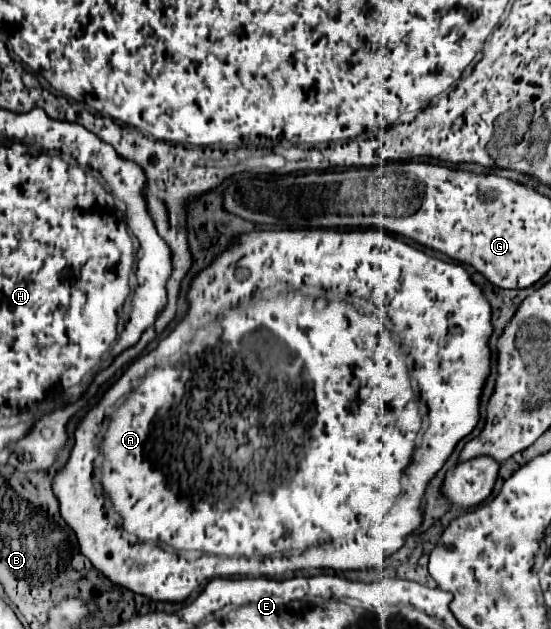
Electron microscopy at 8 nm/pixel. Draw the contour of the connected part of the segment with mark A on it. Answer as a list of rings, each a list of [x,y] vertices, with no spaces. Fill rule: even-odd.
[[[286,229],[286,231],[252,231],[252,233],[242,233],[242,235],[238,235],[238,239],[234,239],[234,243],[232,243],[232,245],[230,245],[230,249],[226,249],[226,251],[222,251],[222,255],[216,255],[216,257],[214,257],[214,259],[212,259],[212,263],[210,263],[210,265],[208,265],[208,267],[207,267],[207,268],[205,268],[205,269],[204,269],[204,270],[202,270],[202,271],[200,271],[200,273],[198,273],[198,275],[196,275],[196,277],[194,277],[194,279],[192,279],[192,283],[191,283],[191,286],[190,286],[190,289],[189,289],[189,291],[188,291],[188,294],[187,294],[187,299],[188,299],[188,300],[189,300],[189,310],[188,310],[188,314],[186,314],[186,316],[185,316],[185,317],[184,317],[184,318],[183,318],[183,319],[182,319],[182,320],[181,320],[181,321],[180,321],[180,322],[179,322],[179,323],[178,323],[178,324],[177,324],[177,325],[176,325],[176,327],[175,327],[175,328],[174,328],[174,329],[173,329],[173,330],[172,330],[172,331],[171,331],[171,332],[170,332],[170,334],[169,334],[169,335],[168,335],[168,336],[167,336],[167,337],[165,337],[165,338],[162,338],[162,339],[161,339],[161,340],[160,340],[160,341],[159,341],[159,344],[158,344],[158,346],[157,346],[157,348],[155,348],[155,349],[154,349],[154,350],[153,350],[153,351],[151,351],[151,352],[149,352],[149,353],[147,353],[147,354],[144,354],[144,355],[142,355],[142,356],[140,356],[140,357],[138,357],[138,358],[136,358],[136,359],[135,359],[135,360],[134,360],[134,361],[133,361],[133,362],[132,362],[132,363],[131,363],[131,364],[130,364],[130,365],[129,365],[129,367],[127,367],[127,368],[126,368],[126,369],[125,369],[125,371],[124,371],[124,372],[123,372],[123,374],[122,374],[122,375],[121,375],[121,377],[120,377],[120,378],[119,378],[119,379],[118,379],[118,380],[117,380],[117,381],[116,381],[116,382],[115,382],[115,383],[114,383],[114,384],[113,384],[113,385],[112,385],[112,386],[111,386],[111,387],[110,387],[110,388],[109,388],[109,389],[107,389],[107,390],[106,390],[106,391],[105,391],[105,392],[104,392],[104,394],[103,394],[103,396],[102,396],[102,397],[101,397],[101,399],[100,399],[100,401],[99,401],[99,402],[98,402],[98,403],[97,403],[97,404],[95,404],[95,405],[94,405],[94,406],[93,406],[93,407],[92,407],[92,408],[91,408],[91,409],[90,409],[90,411],[89,411],[89,412],[88,412],[88,413],[87,413],[87,414],[86,414],[86,416],[85,416],[85,417],[84,417],[84,419],[82,419],[82,421],[80,421],[80,425],[78,425],[78,429],[76,429],[76,431],[74,431],[74,447],[72,447],[72,451],[70,451],[70,459],[68,459],[68,461],[66,461],[66,465],[64,465],[64,469],[62,469],[62,471],[58,471],[58,473],[56,473],[56,475],[54,475],[54,483],[52,483],[52,487],[54,487],[54,495],[56,495],[56,499],[58,499],[58,503],[60,503],[60,515],[62,515],[62,519],[64,519],[64,521],[66,521],[66,525],[70,525],[70,527],[72,527],[72,531],[74,531],[74,533],[76,533],[76,537],[78,537],[78,545],[80,545],[80,553],[82,553],[82,555],[84,555],[84,557],[86,557],[86,559],[90,559],[90,563],[92,563],[92,565],[94,565],[94,567],[96,567],[96,569],[98,569],[98,571],[100,571],[100,573],[104,573],[104,575],[106,575],[106,577],[108,577],[108,579],[110,579],[110,581],[112,581],[112,583],[114,583],[114,585],[120,585],[120,587],[126,587],[126,589],[130,589],[130,591],[134,591],[134,593],[140,593],[140,595],[146,595],[146,597],[150,597],[150,599],[154,599],[154,601],[164,601],[164,603],[182,603],[182,601],[184,601],[184,599],[188,599],[188,597],[190,597],[190,593],[192,593],[192,591],[194,591],[194,589],[198,589],[198,587],[202,587],[202,585],[206,585],[206,581],[210,581],[210,579],[216,579],[216,577],[234,577],[234,575],[246,575],[246,577],[262,577],[262,575],[266,575],[266,577],[278,577],[278,575],[284,575],[284,573],[290,573],[290,571],[298,571],[298,569],[308,569],[308,567],[314,567],[314,569],[338,569],[338,571],[364,571],[364,569],[382,569],[382,567],[384,567],[384,559],[388,559],[388,557],[390,557],[390,555],[394,555],[394,553],[396,553],[396,551],[398,551],[398,549],[400,549],[400,547],[402,547],[402,545],[404,545],[404,543],[406,543],[406,537],[408,537],[408,535],[412,535],[412,533],[414,533],[414,531],[416,531],[416,529],[418,529],[418,527],[420,527],[420,523],[422,523],[422,517],[424,517],[424,515],[422,515],[422,497],[424,497],[424,493],[426,493],[426,487],[428,487],[428,483],[430,483],[430,479],[432,479],[432,477],[434,477],[434,475],[436,475],[436,473],[438,473],[438,471],[440,471],[440,469],[442,469],[442,465],[444,465],[444,463],[446,463],[446,461],[448,461],[448,457],[450,457],[450,455],[452,455],[452,451],[454,451],[454,447],[456,447],[456,445],[458,445],[458,441],[460,441],[460,439],[464,439],[464,437],[466,437],[466,435],[470,435],[470,433],[472,433],[472,431],[474,431],[474,429],[476,429],[476,425],[478,425],[478,421],[480,421],[480,397],[482,397],[482,387],[484,387],[484,381],[486,381],[486,377],[488,377],[488,373],[490,373],[490,341],[488,341],[488,339],[490,339],[490,335],[492,335],[492,331],[494,331],[494,325],[492,325],[492,307],[490,307],[490,303],[488,303],[488,299],[486,299],[486,295],[484,295],[484,291],[482,291],[482,289],[480,289],[480,287],[478,287],[478,285],[476,285],[476,283],[474,283],[474,281],[472,281],[472,279],[470,279],[470,275],[468,275],[468,271],[466,271],[466,269],[464,269],[464,267],[462,267],[462,265],[458,265],[458,263],[446,263],[446,261],[440,261],[440,259],[436,259],[436,257],[430,257],[430,255],[426,255],[426,253],[424,253],[424,251],[420,251],[420,249],[416,249],[416,247],[412,247],[412,245],[408,245],[408,243],[404,243],[404,241],[398,241],[398,239],[394,239],[394,237],[390,237],[390,235],[388,235],[388,233],[386,233],[386,231],[382,231],[382,229],[366,229],[366,230],[352,230],[352,231],[334,231],[334,229],[308,229],[308,231],[306,231],[306,229],[296,229],[296,231],[290,231],[290,229]],[[310,286],[314,286],[314,287],[322,287],[322,289],[323,289],[323,291],[324,291],[324,292],[325,292],[325,295],[321,295],[321,296],[319,296],[319,297],[312,297],[312,296],[311,296],[311,294],[312,294],[312,292],[313,292],[313,290],[312,290],[312,287],[310,287]],[[326,289],[328,289],[328,291],[332,291],[332,293],[334,293],[334,295],[338,295],[338,299],[329,299],[329,298],[328,298],[328,297],[327,297],[327,296],[326,296]],[[348,295],[350,295],[350,297],[354,297],[354,295],[356,295],[356,297],[380,297],[380,305],[382,305],[382,307],[388,307],[388,315],[390,315],[390,319],[392,319],[392,321],[394,321],[394,336],[395,336],[395,337],[397,337],[397,339],[398,339],[398,340],[399,340],[399,342],[400,342],[400,343],[402,343],[402,347],[404,347],[404,349],[406,349],[406,351],[404,351],[404,350],[403,350],[403,349],[400,349],[400,343],[398,343],[398,341],[394,341],[394,339],[392,339],[392,333],[390,333],[390,331],[386,331],[386,327],[384,327],[384,323],[382,323],[382,321],[380,321],[380,317],[378,317],[378,315],[364,315],[364,313],[362,313],[362,315],[360,315],[360,311],[358,311],[358,309],[356,309],[356,307],[354,307],[354,305],[352,305],[352,303],[350,303],[350,301],[346,301],[346,299],[344,299],[344,297],[348,297]],[[402,351],[403,351],[403,352],[404,352],[404,353],[405,353],[405,354],[406,354],[406,355],[407,355],[407,356],[408,356],[408,357],[409,357],[409,356],[410,356],[410,355],[412,355],[412,357],[414,357],[414,360],[413,360],[413,362],[412,362],[412,364],[411,364],[411,365],[410,365],[410,367],[408,367],[408,359],[406,359],[406,355],[402,355]],[[158,366],[163,366],[163,367],[164,367],[164,368],[165,368],[165,373],[159,373],[159,374],[161,374],[161,391],[160,391],[160,393],[158,393],[158,391],[154,391],[154,389],[152,389],[152,391],[146,391],[146,389],[144,389],[144,391],[142,391],[142,383],[140,383],[140,385],[138,385],[138,387],[134,387],[134,389],[132,389],[132,382],[133,382],[133,381],[141,381],[141,380],[143,380],[143,378],[144,378],[144,383],[146,383],[146,381],[148,381],[148,375],[146,375],[146,374],[147,374],[147,373],[149,373],[149,372],[150,372],[150,371],[151,371],[151,374],[152,374],[152,370],[153,370],[153,369],[154,369],[154,368],[155,368],[155,367],[158,367]],[[425,403],[426,403],[426,405],[428,405],[428,419],[430,419],[430,427],[428,427],[428,431],[426,431],[426,435],[424,435],[424,439],[423,439],[423,438],[420,438],[420,429],[421,429],[421,428],[422,428],[422,425],[423,425],[423,421],[422,421],[422,415],[421,415],[421,413],[420,413],[420,405],[421,405],[421,404],[425,404]],[[99,447],[100,447],[100,451],[102,451],[102,455],[104,455],[104,461],[102,461],[102,465],[100,465],[100,487],[99,487],[99,485],[98,485],[98,484],[97,484],[97,482],[96,482],[96,478],[94,478],[94,470],[95,470],[95,468],[96,468],[96,465],[97,465],[97,463],[98,463],[98,462],[99,462],[99,460],[100,460],[100,459],[101,459],[101,455],[100,455],[100,451],[99,451]],[[402,471],[406,471],[406,475],[408,475],[408,477],[406,477],[406,481],[402,481]],[[102,495],[106,495],[106,499],[108,499],[108,501],[110,501],[110,505],[112,505],[112,507],[114,507],[114,511],[116,511],[116,513],[118,513],[118,515],[120,515],[120,526],[119,526],[119,524],[117,524],[117,525],[116,525],[116,520],[115,520],[115,519],[112,519],[112,517],[113,517],[113,516],[111,516],[111,515],[109,515],[109,514],[108,514],[108,513],[104,513],[104,503],[106,503],[106,499],[104,499],[104,497],[102,497]],[[124,531],[126,531],[126,533],[128,533],[128,535],[134,535],[134,537],[136,537],[136,541],[134,541],[134,539],[130,539],[130,541],[128,541],[128,539],[126,539],[126,537],[124,537],[124,535],[122,535],[122,533],[124,533]],[[190,551],[198,551],[198,553],[204,553],[204,555],[202,555],[202,557],[200,557],[200,559],[196,559],[196,561],[188,561],[188,559],[182,559],[182,557],[180,557],[180,553],[190,553]]]

